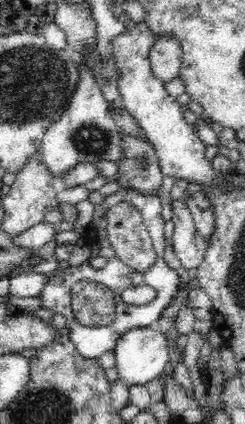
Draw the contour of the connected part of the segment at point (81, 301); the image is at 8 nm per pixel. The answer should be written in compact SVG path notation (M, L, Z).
M88 280L74 282L71 290L72 316L88 328L108 325L116 312L116 300L107 286Z

